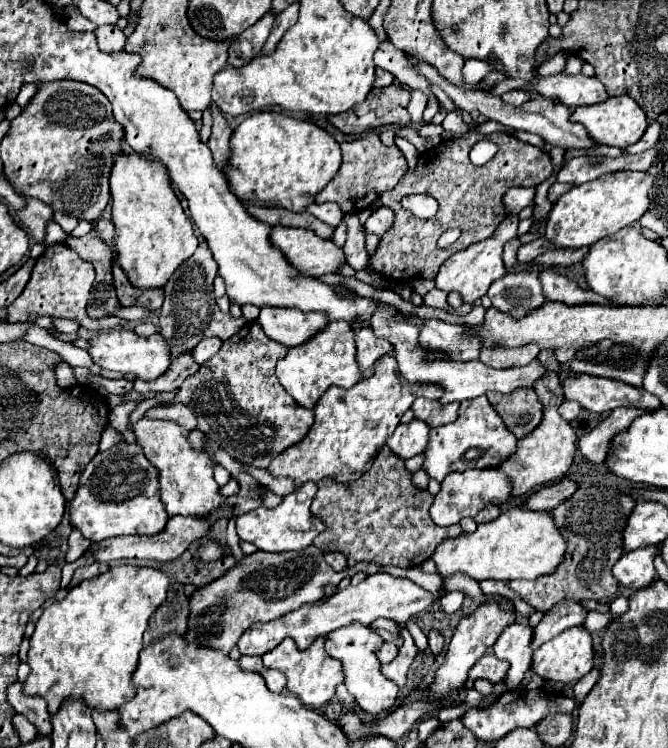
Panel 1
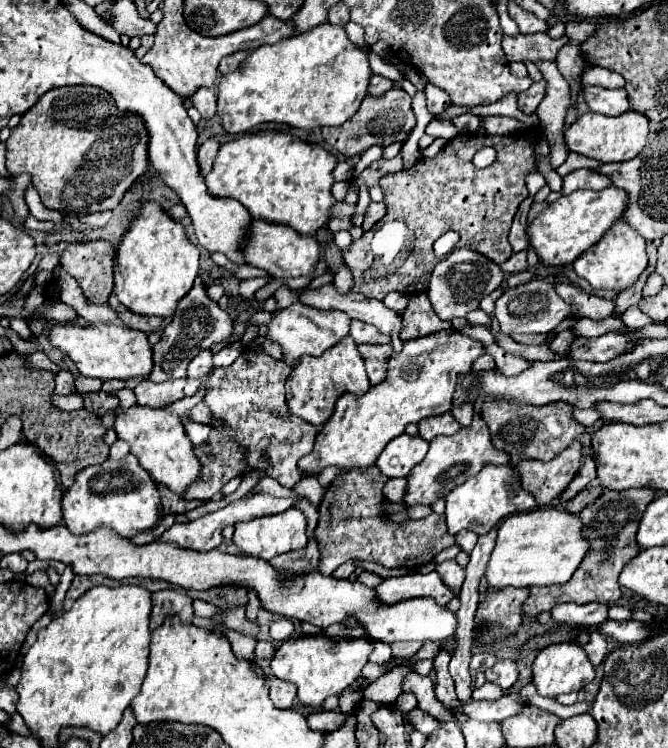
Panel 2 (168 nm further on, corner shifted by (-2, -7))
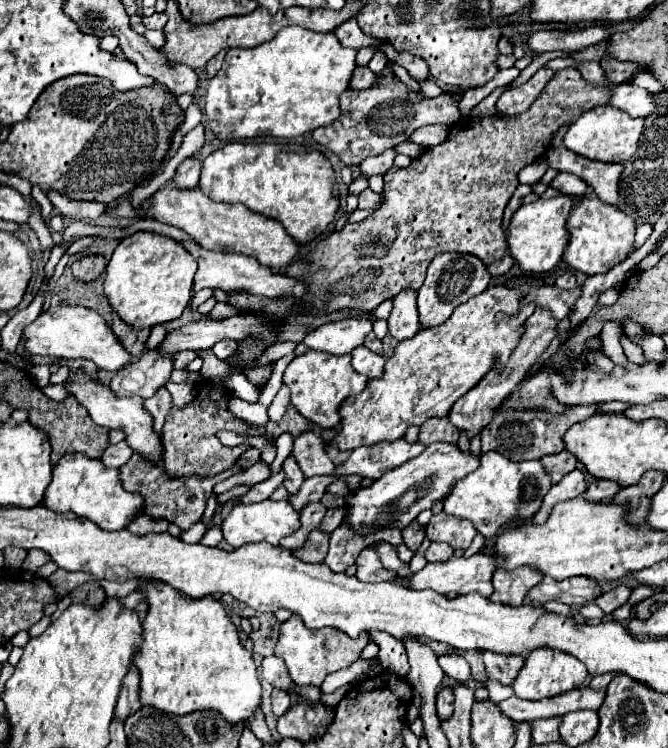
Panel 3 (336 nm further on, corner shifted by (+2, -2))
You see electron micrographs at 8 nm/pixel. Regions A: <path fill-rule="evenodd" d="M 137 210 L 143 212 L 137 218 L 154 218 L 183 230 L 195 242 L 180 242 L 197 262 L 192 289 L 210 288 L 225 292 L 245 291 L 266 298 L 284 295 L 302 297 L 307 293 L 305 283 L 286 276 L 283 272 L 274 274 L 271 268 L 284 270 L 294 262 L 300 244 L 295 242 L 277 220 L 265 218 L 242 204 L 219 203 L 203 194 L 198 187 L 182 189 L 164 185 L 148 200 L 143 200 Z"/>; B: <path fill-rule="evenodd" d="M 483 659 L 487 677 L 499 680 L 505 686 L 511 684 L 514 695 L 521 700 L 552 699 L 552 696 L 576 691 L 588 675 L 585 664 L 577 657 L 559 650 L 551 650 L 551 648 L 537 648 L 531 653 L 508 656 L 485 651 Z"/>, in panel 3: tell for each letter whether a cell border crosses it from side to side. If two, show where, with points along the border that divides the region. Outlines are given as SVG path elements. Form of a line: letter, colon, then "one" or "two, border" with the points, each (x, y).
A: two, border (195, 243), (208, 249), (237, 251), (251, 255), (258, 263), (266, 265), (270, 269)
B: two, border (528, 653), (524, 664), (512, 681), (512, 685)

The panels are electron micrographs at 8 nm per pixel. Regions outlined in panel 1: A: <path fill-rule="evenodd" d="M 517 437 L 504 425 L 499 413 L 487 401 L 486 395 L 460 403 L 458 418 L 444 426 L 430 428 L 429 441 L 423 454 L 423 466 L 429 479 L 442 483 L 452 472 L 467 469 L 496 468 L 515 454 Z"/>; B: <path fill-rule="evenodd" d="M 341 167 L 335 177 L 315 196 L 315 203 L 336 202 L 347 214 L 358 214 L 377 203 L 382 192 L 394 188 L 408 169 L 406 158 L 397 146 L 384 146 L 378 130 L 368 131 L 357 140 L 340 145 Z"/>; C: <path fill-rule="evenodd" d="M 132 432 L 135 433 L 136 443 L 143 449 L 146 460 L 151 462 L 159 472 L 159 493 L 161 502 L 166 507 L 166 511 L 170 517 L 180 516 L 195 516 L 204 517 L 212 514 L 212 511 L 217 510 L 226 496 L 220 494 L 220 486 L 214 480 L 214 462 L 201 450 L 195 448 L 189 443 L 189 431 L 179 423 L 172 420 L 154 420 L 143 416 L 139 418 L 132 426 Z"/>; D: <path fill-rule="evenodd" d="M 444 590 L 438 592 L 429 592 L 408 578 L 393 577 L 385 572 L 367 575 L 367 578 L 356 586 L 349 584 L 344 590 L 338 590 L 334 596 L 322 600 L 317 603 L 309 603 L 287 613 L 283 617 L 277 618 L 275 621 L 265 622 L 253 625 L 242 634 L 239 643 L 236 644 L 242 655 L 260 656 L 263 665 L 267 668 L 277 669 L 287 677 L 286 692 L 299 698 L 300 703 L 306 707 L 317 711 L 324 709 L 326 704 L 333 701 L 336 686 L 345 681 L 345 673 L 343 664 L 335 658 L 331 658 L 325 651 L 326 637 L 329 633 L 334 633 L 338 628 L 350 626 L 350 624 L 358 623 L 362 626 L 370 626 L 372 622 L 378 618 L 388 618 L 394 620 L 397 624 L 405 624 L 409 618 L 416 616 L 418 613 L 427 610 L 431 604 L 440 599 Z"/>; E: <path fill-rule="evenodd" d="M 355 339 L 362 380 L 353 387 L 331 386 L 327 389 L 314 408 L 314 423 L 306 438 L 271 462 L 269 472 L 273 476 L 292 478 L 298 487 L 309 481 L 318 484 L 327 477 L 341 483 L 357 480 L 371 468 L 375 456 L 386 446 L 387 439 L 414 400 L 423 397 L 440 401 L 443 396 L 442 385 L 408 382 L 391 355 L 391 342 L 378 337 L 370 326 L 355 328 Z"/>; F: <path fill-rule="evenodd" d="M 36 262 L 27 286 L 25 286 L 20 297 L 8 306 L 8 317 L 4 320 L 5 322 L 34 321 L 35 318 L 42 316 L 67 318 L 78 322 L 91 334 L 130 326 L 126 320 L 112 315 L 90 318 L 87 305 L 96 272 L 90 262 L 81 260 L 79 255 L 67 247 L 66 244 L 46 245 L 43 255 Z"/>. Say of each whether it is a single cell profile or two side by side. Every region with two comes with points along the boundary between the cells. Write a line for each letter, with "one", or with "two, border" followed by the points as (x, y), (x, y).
A: one
B: one
C: one
D: two, border (325, 637), (317, 637), (303, 649), (289, 636), (284, 637), (261, 656)
E: two, border (390, 354), (383, 354), (373, 364), (371, 375), (362, 379)
F: one

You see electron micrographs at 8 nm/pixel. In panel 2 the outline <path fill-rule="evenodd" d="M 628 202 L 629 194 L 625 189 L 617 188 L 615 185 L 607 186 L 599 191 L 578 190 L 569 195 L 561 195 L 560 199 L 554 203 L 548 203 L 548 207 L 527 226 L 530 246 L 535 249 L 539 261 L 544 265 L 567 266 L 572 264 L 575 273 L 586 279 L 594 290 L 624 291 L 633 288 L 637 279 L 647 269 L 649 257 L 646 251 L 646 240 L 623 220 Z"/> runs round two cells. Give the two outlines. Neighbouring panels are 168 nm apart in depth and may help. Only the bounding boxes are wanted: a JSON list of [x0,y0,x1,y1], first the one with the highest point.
[[527,185,629,265],[572,220,649,291]]

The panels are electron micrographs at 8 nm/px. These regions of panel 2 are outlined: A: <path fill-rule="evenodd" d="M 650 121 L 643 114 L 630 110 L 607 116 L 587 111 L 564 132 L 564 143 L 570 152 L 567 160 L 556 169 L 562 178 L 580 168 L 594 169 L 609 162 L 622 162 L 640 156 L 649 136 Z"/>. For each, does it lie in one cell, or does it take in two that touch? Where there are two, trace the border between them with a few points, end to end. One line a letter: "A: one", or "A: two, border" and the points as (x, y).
A: two, border (570, 152), (580, 152), (591, 158), (597, 158), (603, 164)

